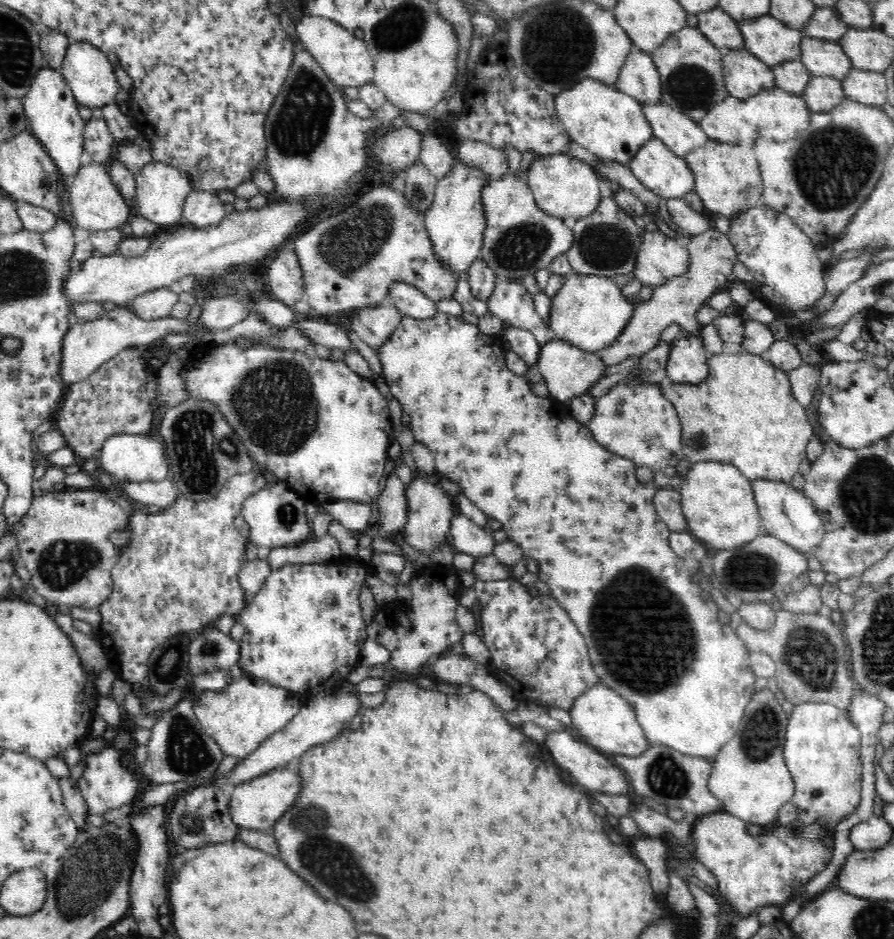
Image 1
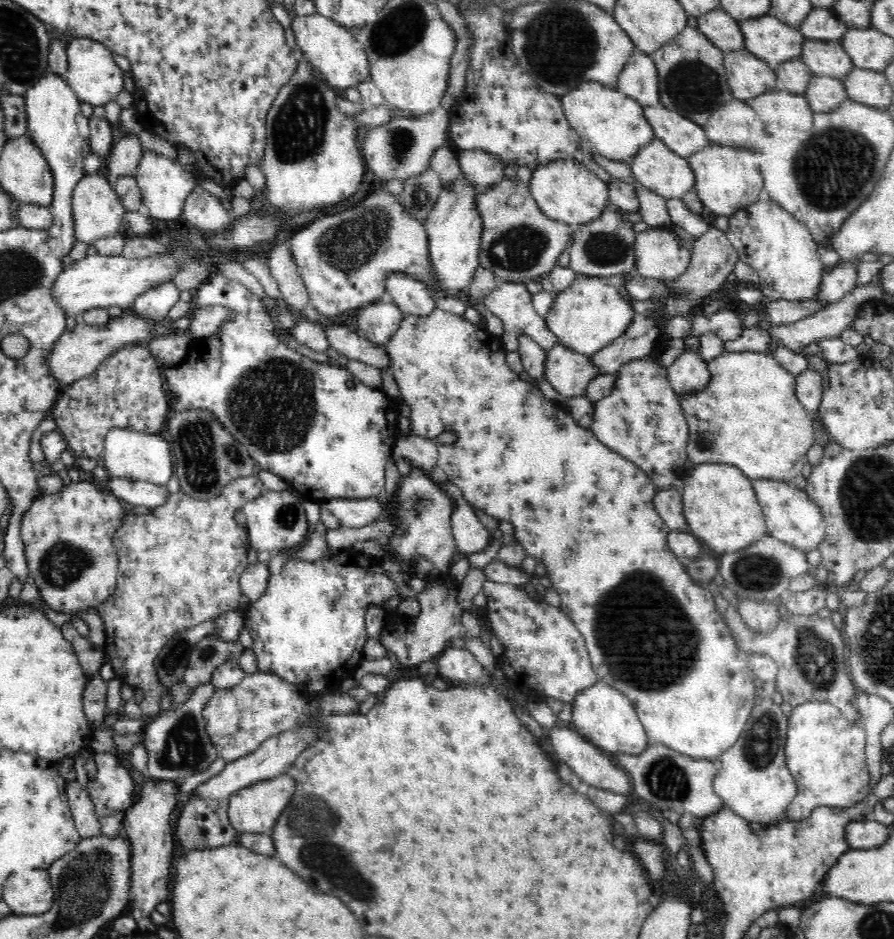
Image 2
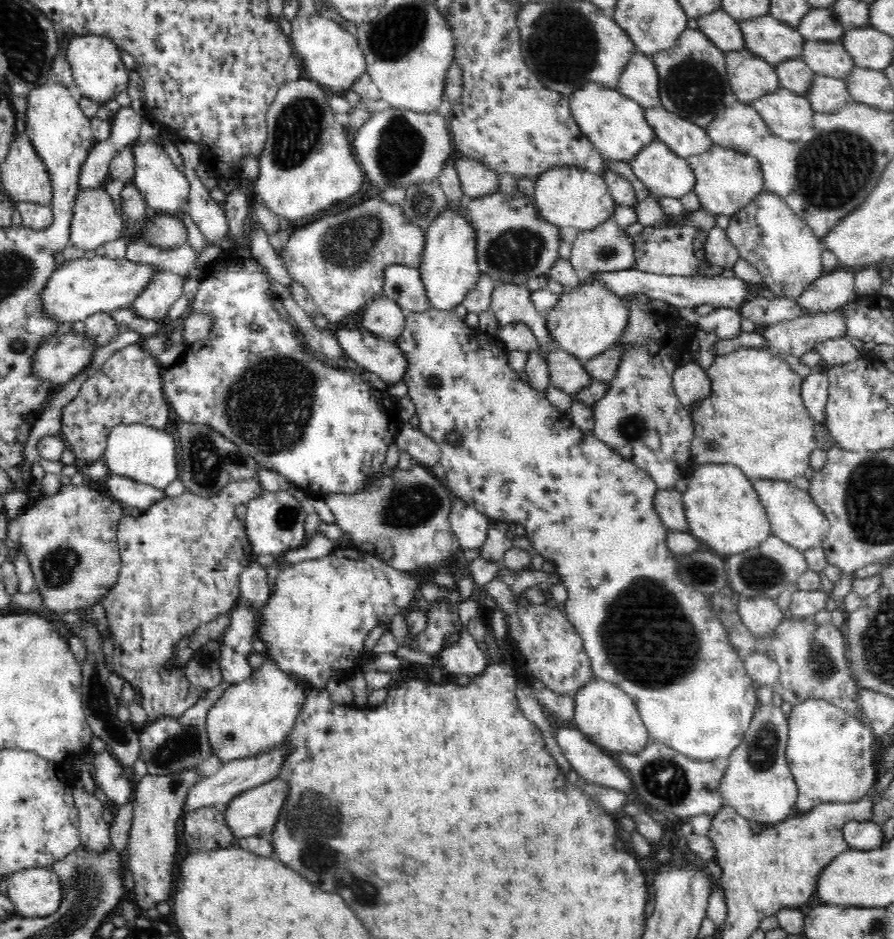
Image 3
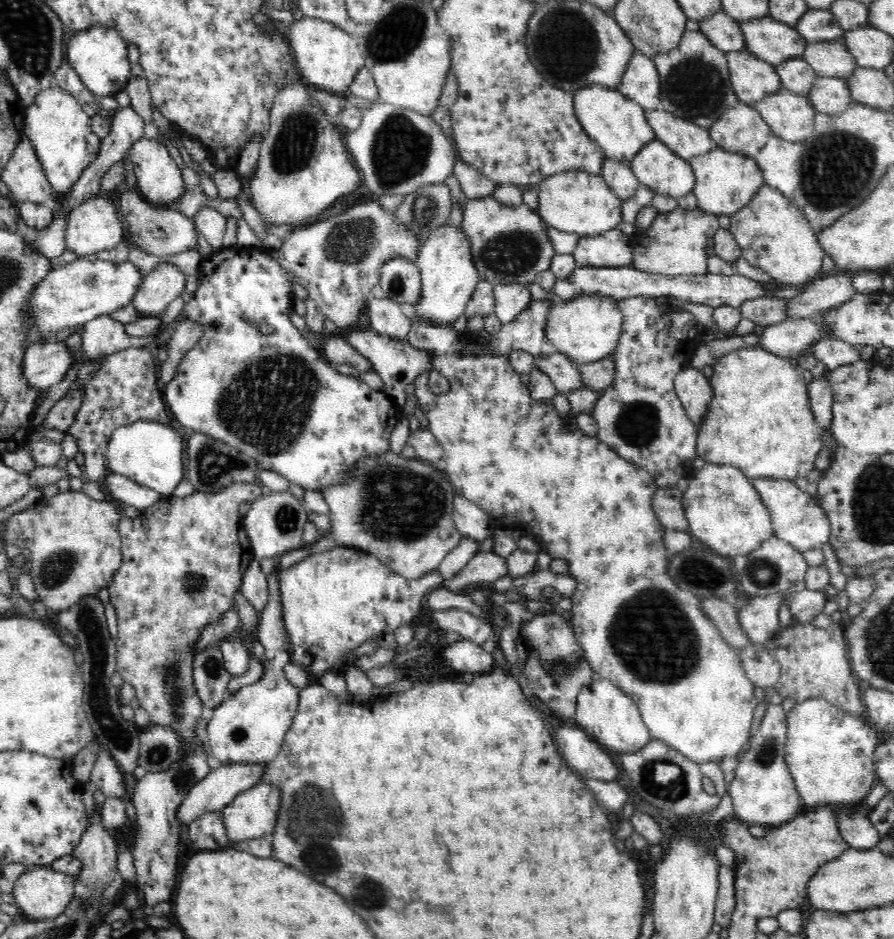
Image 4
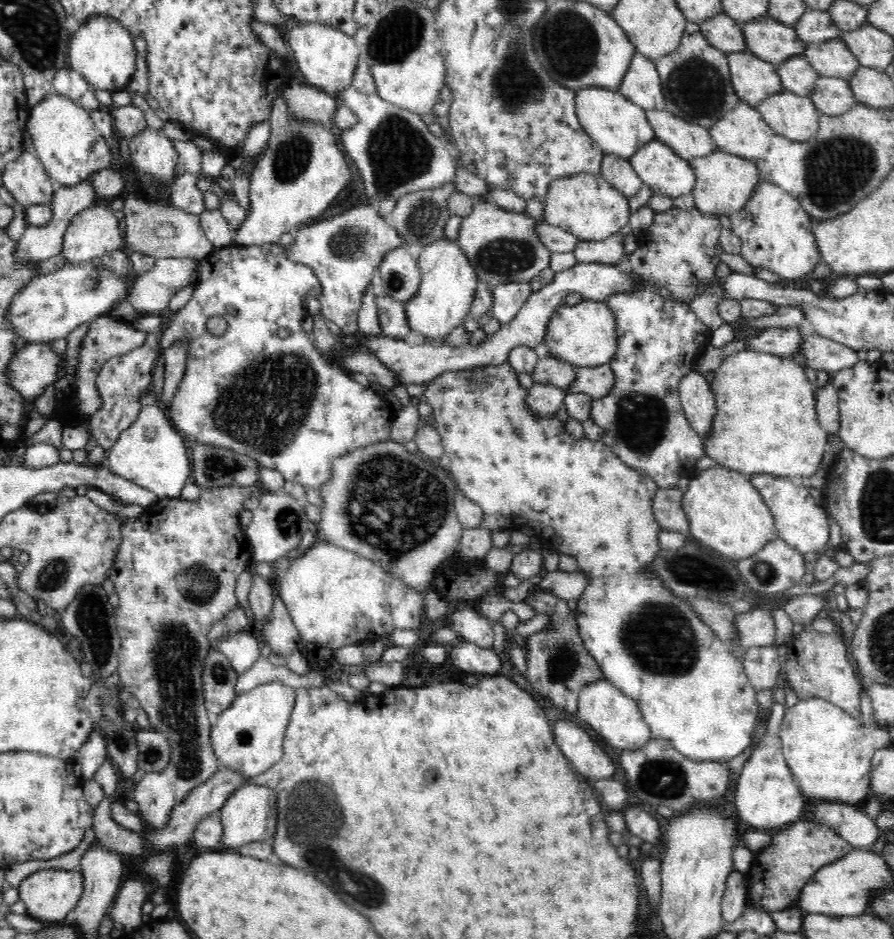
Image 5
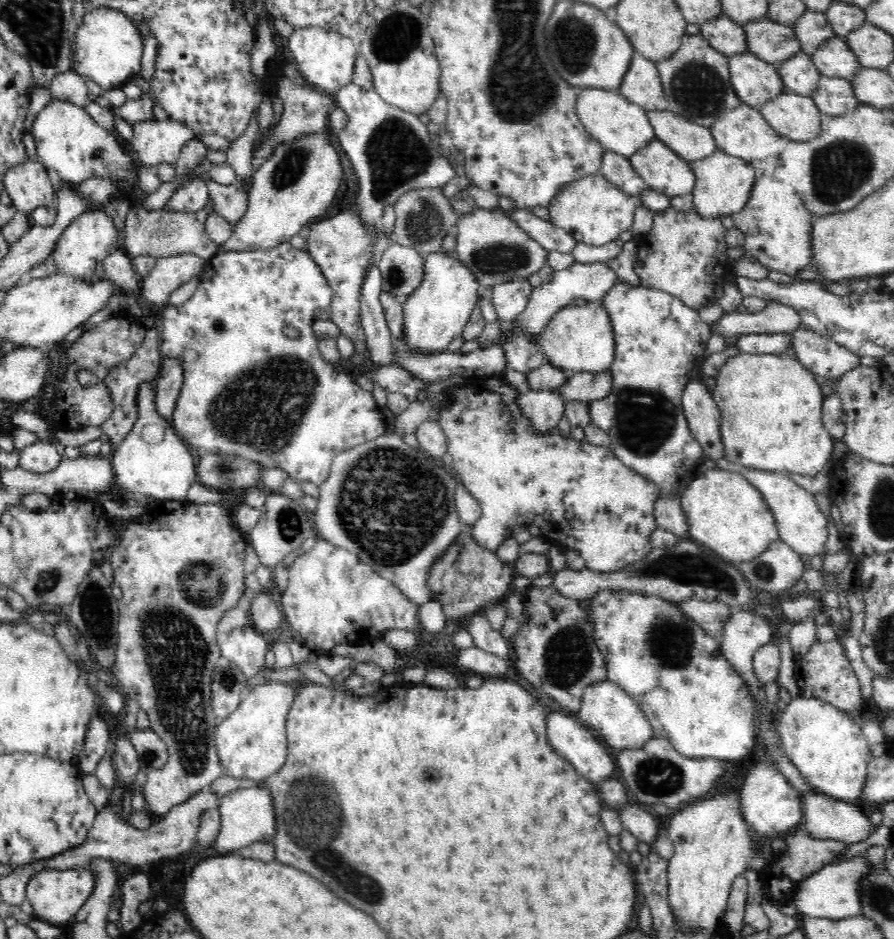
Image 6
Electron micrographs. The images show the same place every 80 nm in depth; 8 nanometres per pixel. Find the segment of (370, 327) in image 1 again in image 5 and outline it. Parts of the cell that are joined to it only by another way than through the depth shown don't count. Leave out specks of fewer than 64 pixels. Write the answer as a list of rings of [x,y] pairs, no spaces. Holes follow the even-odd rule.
[[[390,296],[375,298],[378,306],[378,322],[382,327],[382,336],[392,339],[404,339],[411,328],[402,302]]]

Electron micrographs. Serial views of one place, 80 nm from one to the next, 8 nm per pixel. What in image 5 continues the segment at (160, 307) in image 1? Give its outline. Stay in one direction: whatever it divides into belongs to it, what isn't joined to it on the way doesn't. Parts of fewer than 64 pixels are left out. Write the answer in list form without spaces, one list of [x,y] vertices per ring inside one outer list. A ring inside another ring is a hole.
[[[156,259],[151,270],[135,277],[128,302],[138,315],[167,314],[167,307],[174,294],[188,288],[197,271],[198,260]]]

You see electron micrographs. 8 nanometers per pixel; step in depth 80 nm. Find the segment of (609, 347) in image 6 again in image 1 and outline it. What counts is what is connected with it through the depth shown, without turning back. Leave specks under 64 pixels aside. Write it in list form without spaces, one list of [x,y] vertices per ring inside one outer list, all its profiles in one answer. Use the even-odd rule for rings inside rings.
[[[568,275],[558,294],[551,300],[548,321],[555,336],[594,353],[608,348],[622,334],[635,310],[635,305],[622,296],[622,290],[614,278],[597,275]]]

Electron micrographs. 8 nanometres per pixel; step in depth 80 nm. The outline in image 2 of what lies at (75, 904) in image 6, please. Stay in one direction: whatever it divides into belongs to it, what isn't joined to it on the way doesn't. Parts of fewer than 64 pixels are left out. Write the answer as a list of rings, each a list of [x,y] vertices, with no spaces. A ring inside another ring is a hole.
[[[30,870],[11,874],[4,883],[2,900],[14,914],[44,914],[50,910],[50,873]]]

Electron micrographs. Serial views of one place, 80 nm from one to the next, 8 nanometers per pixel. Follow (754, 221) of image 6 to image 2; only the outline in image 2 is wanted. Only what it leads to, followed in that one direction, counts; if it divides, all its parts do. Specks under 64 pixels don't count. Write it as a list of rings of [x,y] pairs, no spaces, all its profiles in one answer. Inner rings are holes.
[[[767,197],[753,202],[744,210],[740,209],[737,213],[729,216],[729,227],[725,231],[730,243],[738,253],[739,260],[750,265],[760,277],[756,288],[765,295],[766,301],[784,300],[807,301],[815,300],[821,293],[821,282],[824,276],[824,266],[818,254],[818,243],[814,241],[810,230],[802,224],[796,217],[786,212],[786,209],[779,208],[778,204],[769,200]]]

